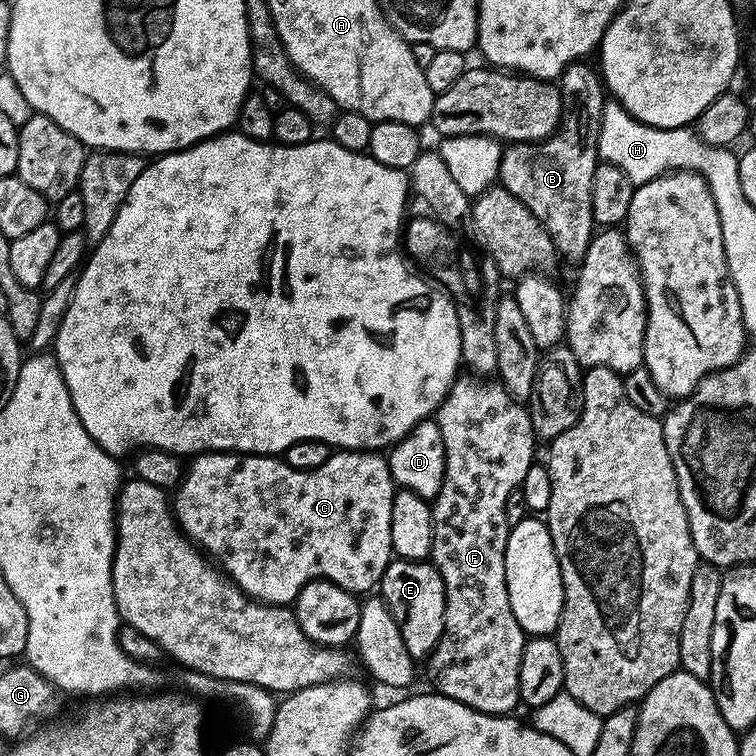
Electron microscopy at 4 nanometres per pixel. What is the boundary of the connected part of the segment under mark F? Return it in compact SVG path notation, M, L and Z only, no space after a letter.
M461 375L452 384L452 389L446 394L446 398L436 409L434 419L436 425L442 430L442 442L446 450L446 470L442 490L438 490L436 499L431 501L432 505L432 555L431 563L436 565L437 570L444 579L446 590L446 618L444 619L444 633L438 642L432 655L426 661L428 672L436 683L435 691L442 696L449 696L466 706L470 706L479 712L487 712L490 716L502 716L511 713L512 707L520 704L520 691L518 690L518 674L522 662L522 650L526 633L522 626L518 626L518 618L514 618L514 610L510 610L510 594L506 590L506 542L508 541L508 529L510 525L506 522L506 498L510 498L512 492L517 491L523 485L526 474L534 467L532 455L536 452L538 437L532 430L532 417L529 409L519 400L515 400L510 393L499 382L493 382L488 378L473 378L471 375Z

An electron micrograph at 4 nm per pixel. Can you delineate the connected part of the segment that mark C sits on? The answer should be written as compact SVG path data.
M347 450L333 451L322 466L314 470L294 470L279 455L258 456L241 454L239 452L202 452L191 457L192 464L183 469L179 484L174 489L174 499L171 501L172 511L181 532L218 565L228 579L233 580L244 591L245 597L261 604L278 604L292 606L296 603L299 592L312 580L329 580L342 590L353 594L368 592L377 587L386 570L386 566L394 558L390 542L390 510L392 496L398 490L392 482L390 466L380 452L349 452Z

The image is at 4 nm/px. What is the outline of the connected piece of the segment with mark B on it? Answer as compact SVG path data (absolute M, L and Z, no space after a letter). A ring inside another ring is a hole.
M588 62L564 69L558 81L564 113L554 135L538 144L513 144L500 157L499 183L538 218L550 234L561 261L579 265L594 235L591 214L591 183L598 163L598 138L604 117L606 89L601 73ZM593 68L593 69L592 69ZM605 96L605 97L604 97Z

